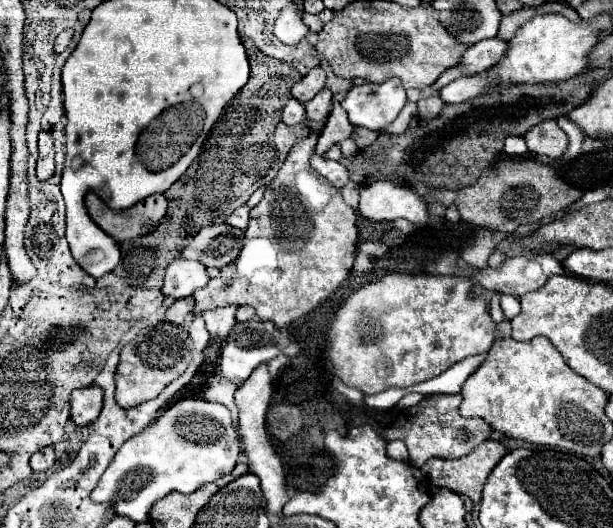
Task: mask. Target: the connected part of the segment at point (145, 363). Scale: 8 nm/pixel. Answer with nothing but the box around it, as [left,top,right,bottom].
[116,322,190,408]

